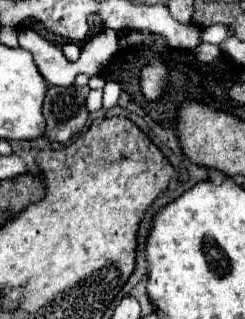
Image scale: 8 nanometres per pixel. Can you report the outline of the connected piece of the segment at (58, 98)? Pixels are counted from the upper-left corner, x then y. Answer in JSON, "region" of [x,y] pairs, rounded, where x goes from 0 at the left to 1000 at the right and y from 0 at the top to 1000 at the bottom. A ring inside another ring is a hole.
{"region":[[[204,266],[180,317],[188,429],[237,448],[269,448],[318,423],[359,379],[343,310],[318,304],[302,273]]]}

